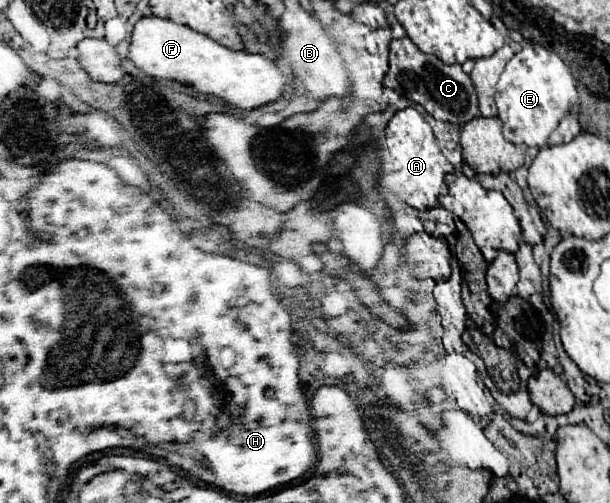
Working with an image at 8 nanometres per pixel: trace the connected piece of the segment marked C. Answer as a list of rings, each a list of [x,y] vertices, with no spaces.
[[[410,38],[390,42],[390,72],[384,78],[384,86],[396,90],[398,94],[410,98],[412,102],[424,106],[424,110],[444,122],[464,126],[468,120],[476,118],[478,98],[468,74],[462,72],[460,64],[444,64],[432,54],[424,54]]]

